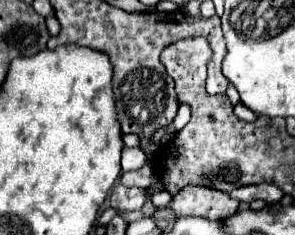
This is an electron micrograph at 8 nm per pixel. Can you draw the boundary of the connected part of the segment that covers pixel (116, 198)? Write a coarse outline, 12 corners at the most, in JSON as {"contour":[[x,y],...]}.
{"contour":[[117,185],[109,199],[123,213],[139,211],[147,189]]}

